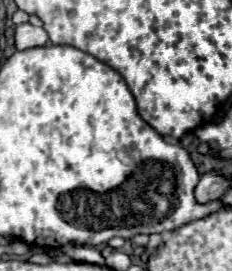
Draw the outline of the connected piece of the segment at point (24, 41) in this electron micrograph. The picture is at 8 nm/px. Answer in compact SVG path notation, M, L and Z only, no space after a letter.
M30 23L16 25L16 49L32 49L32 47L44 47L48 43L48 35L42 27L34 27Z

